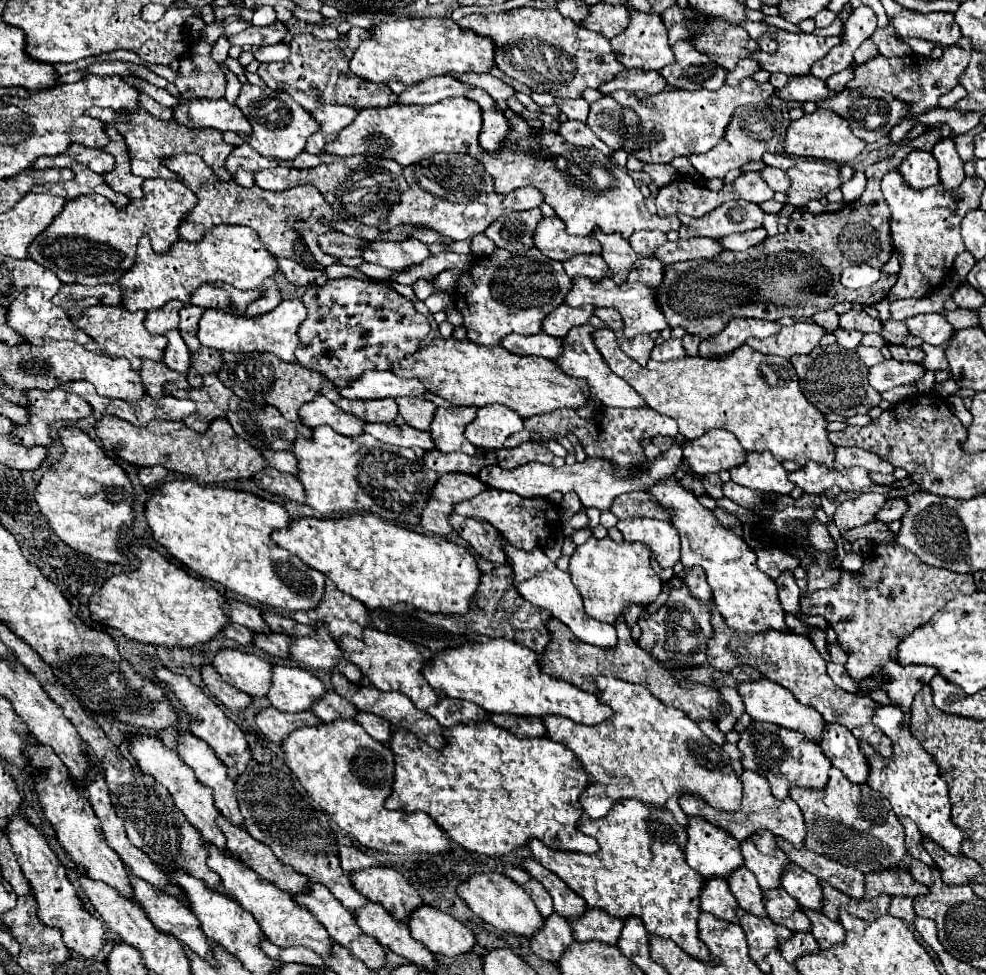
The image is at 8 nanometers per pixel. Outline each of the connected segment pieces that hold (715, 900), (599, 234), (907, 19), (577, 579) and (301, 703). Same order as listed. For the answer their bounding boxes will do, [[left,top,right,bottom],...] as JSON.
[[700,879,738,923],[592,227,640,283],[890,11,960,47],[568,535,662,623],[268,663,324,711]]

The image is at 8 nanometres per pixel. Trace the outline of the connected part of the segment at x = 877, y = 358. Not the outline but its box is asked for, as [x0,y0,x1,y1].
[856,345,884,367]

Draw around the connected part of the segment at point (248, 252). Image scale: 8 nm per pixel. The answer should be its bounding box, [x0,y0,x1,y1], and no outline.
[120,225,278,311]

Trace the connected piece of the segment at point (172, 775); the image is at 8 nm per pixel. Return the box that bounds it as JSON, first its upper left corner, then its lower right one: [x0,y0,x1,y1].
[130,735,226,851]

